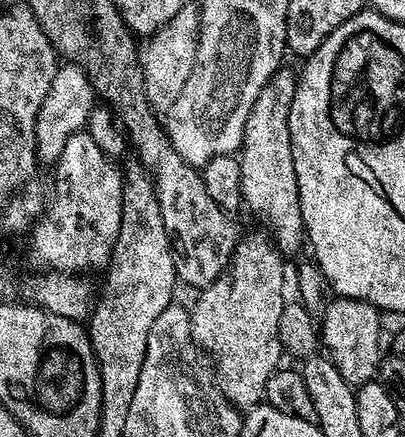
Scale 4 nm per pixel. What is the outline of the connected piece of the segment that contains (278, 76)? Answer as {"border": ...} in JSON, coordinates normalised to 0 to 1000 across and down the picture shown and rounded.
{"border":[[[704,151],[686,153],[674,174],[640,206],[640,224],[630,224],[630,243],[620,243],[620,261],[610,261],[610,291],[615,311],[600,307],[600,325],[590,341],[590,368],[595,373],[595,455],[602,474],[615,474],[615,485],[635,503],[647,503],[664,519],[674,538],[669,558],[691,577],[696,588],[733,586],[743,565],[756,565],[753,510],[743,487],[738,462],[738,426],[728,407],[728,371],[719,362],[719,307],[714,304],[714,263],[719,261],[719,233],[733,213],[738,190],[736,167],[721,165]]]}

